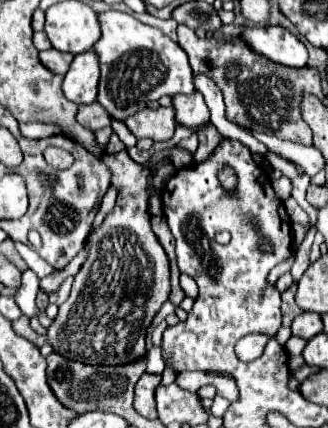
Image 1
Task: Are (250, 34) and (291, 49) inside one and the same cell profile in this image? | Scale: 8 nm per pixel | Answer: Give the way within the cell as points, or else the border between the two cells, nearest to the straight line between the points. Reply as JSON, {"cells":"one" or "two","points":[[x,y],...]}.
{"cells":"one","points":[[271,45]]}

